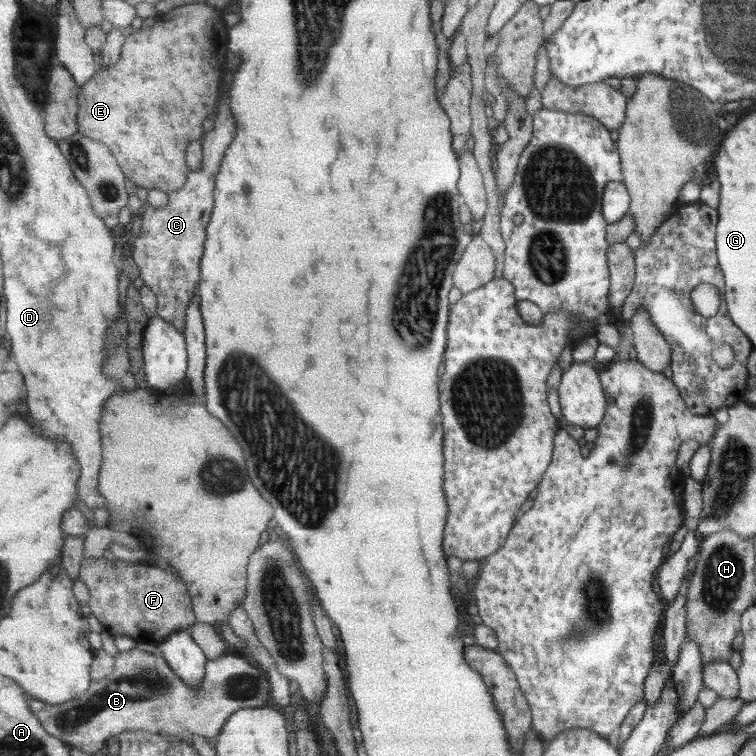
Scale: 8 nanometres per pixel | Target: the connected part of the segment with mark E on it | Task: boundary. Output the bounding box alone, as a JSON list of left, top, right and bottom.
[78,3,228,193]

